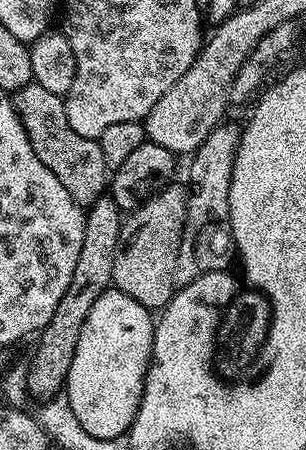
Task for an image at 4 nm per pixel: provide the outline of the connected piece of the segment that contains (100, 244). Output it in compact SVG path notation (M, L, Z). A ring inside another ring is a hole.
M104 195L89 206L85 216L85 235L81 243L81 255L77 255L77 267L73 267L73 279L69 279L69 287L65 287L65 295L61 295L61 303L57 303L53 319L49 319L47 326L39 330L35 354L32 355L31 362L26 362L25 365L27 391L32 398L47 399L64 388L81 327L89 315L89 307L93 307L99 296L113 285L111 276L113 259L119 246L121 211L110 195Z

